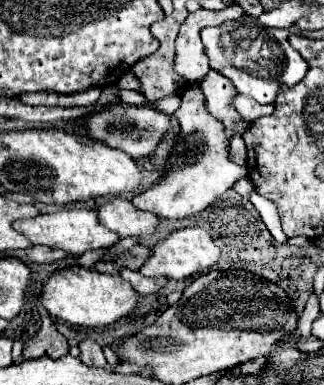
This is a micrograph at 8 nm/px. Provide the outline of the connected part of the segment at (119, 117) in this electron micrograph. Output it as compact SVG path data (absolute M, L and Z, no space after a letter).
M117 106L109 110L95 112L85 120L91 138L108 142L108 146L127 152L133 159L149 155L159 144L162 136L171 127L170 116L163 116L163 112L148 106Z

